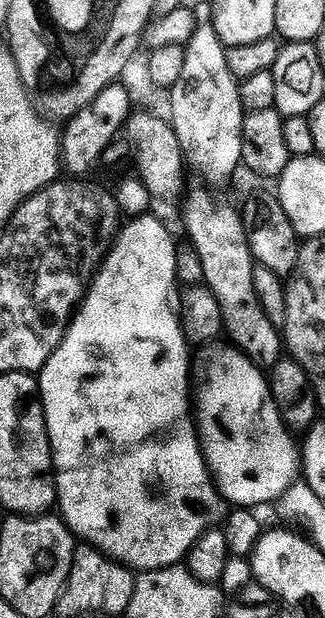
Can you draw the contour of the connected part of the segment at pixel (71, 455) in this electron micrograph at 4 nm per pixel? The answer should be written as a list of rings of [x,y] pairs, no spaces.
[[[127,234],[123,238],[129,242],[119,242],[119,252],[112,247],[108,249],[113,258],[102,259],[63,342],[41,369],[39,391],[53,447],[60,519],[74,537],[142,573],[180,565],[197,539],[214,523],[213,515],[223,500],[209,475],[198,429],[190,419],[191,354],[151,358],[149,344],[137,340],[137,316],[127,316],[137,314],[137,298],[145,298],[143,274],[151,270],[133,252],[131,238]]]

